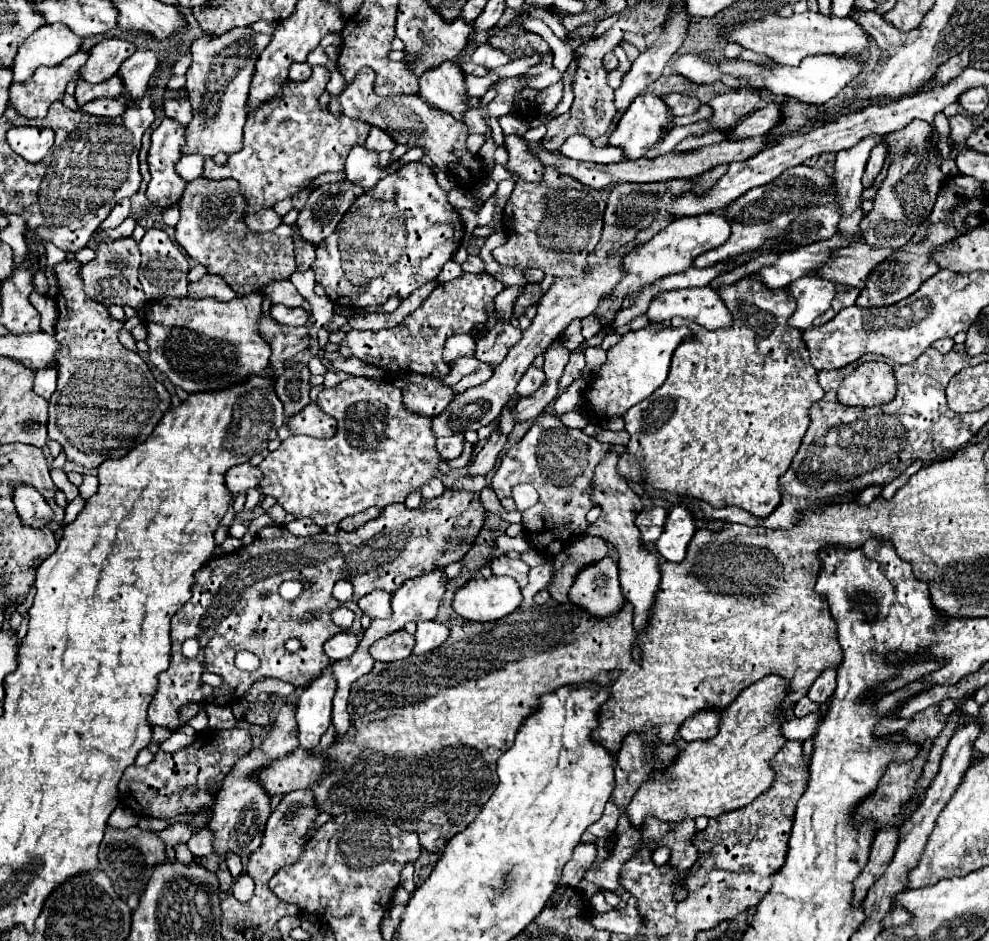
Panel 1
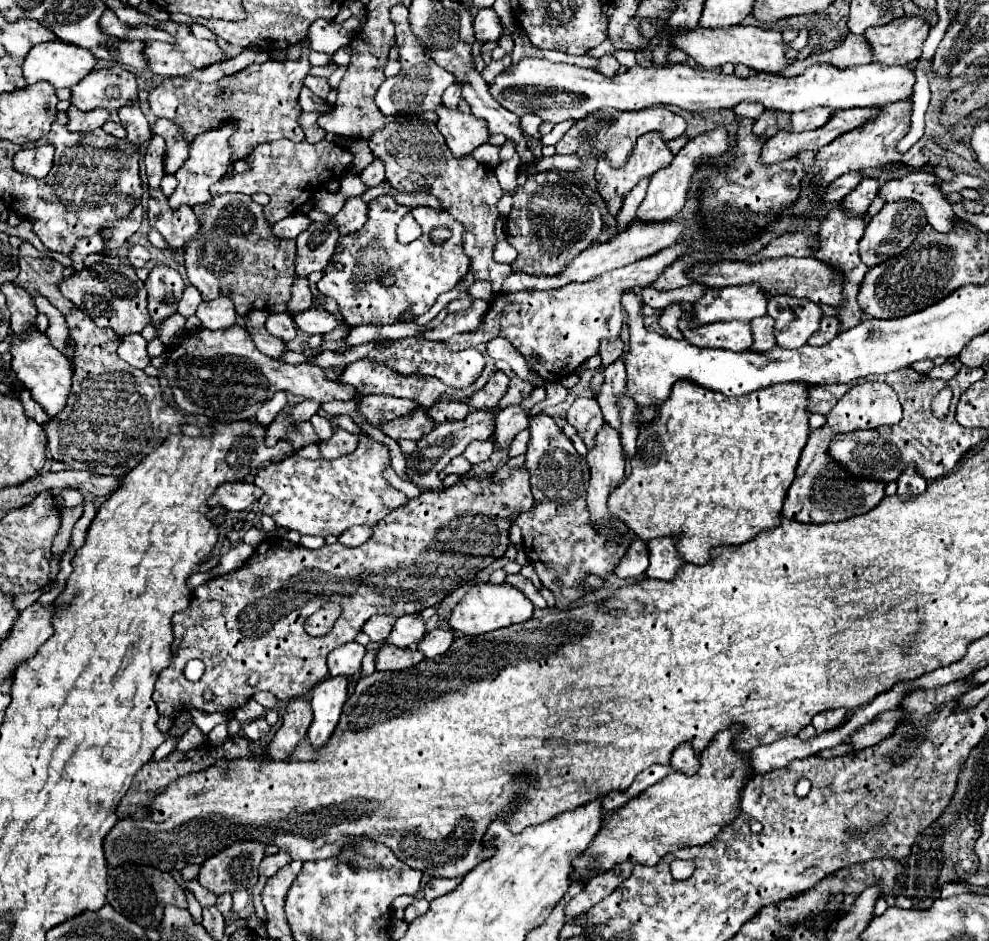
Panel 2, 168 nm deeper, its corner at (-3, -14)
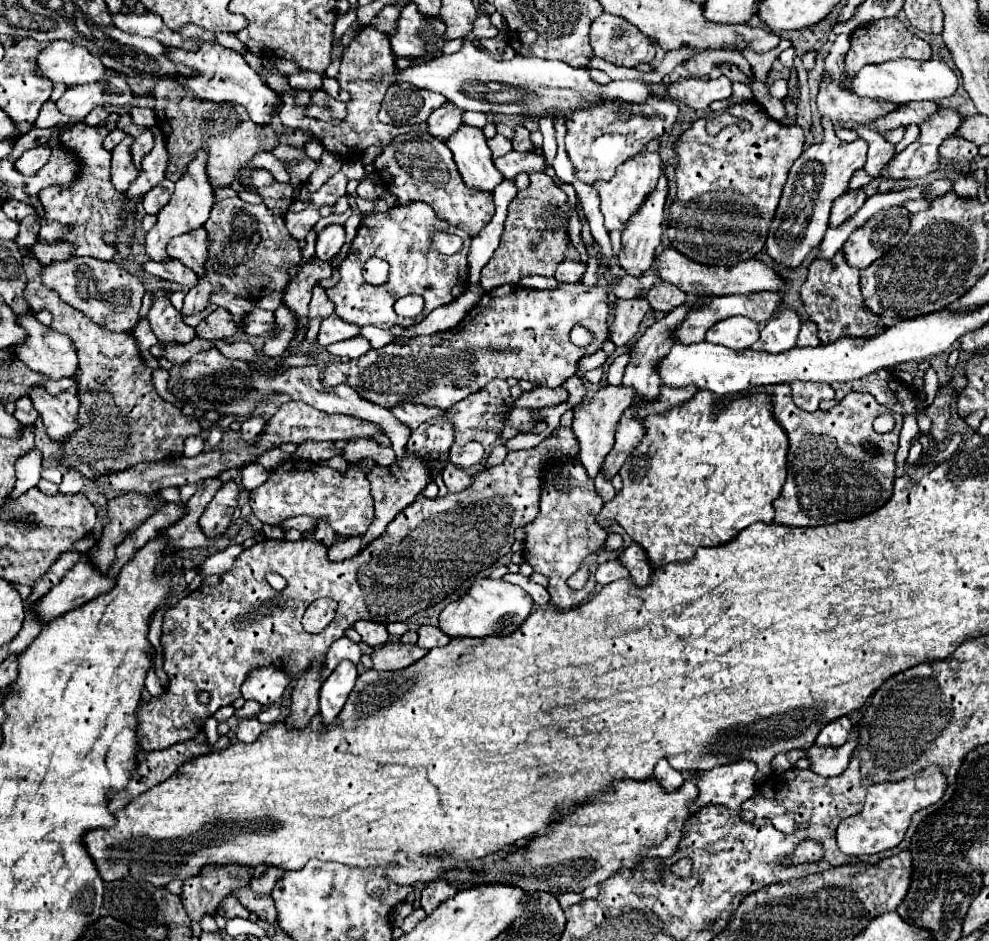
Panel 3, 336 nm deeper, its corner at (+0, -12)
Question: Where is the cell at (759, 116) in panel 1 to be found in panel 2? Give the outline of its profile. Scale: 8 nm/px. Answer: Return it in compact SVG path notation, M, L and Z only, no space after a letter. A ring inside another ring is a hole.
M805 110L791 114L791 124L787 126L787 130L805 132L805 130L821 128L821 124L825 124L831 118L831 114L835 114L835 110Z

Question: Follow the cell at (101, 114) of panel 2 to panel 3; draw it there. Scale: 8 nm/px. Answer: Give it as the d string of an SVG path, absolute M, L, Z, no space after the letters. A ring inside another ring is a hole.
M80 120L80 122L72 124L68 130L64 130L60 134L60 142L66 144L68 148L74 148L74 152L78 154L84 168L80 172L80 178L70 188L66 188L66 190L44 188L40 192L40 200L46 210L48 220L58 220L62 224L74 224L72 230L64 238L64 240L76 244L74 256L94 256L100 260L114 260L116 248L104 242L104 234L116 232L126 226L126 220L122 218L122 210L124 210L124 204L128 202L128 194L118 192L110 182L112 152L108 152L102 146L106 134L108 134L106 120L96 126L88 126L84 120Z

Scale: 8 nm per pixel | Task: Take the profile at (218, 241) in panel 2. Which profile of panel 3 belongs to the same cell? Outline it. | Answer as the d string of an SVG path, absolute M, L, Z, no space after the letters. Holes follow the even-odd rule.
M224 198L212 206L210 218L204 224L208 232L208 258L204 276L190 288L184 298L182 314L196 314L210 304L212 292L226 290L244 300L260 300L274 292L284 292L290 280L288 270L298 266L302 250L286 232L284 216L274 214L264 204L246 204L240 198Z

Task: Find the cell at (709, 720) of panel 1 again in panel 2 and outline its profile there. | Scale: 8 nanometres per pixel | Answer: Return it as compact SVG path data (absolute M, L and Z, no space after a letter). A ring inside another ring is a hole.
M683 742L675 748L675 752L671 756L671 768L681 770L685 774L695 774L699 770L699 756L693 752L693 748L687 742Z

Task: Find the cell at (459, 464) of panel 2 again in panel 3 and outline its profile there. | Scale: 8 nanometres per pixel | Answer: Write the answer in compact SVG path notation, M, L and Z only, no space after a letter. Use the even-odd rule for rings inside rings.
M448 462L446 468L442 468L442 478L444 478L444 484L446 484L448 492L466 490L470 486L470 482L472 482L472 476L468 476L464 470L454 466L452 462Z

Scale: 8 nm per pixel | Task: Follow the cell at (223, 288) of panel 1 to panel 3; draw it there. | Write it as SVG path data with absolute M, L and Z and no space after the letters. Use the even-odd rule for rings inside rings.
M216 308L210 316L206 316L198 326L196 334L204 340L220 340L220 338L230 338L236 332L236 324L226 308Z

